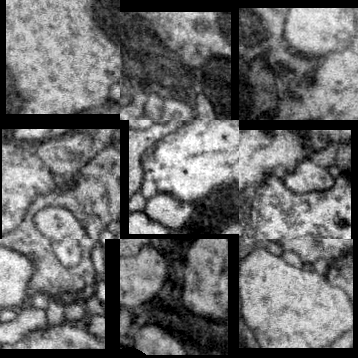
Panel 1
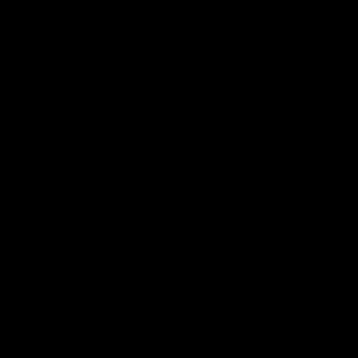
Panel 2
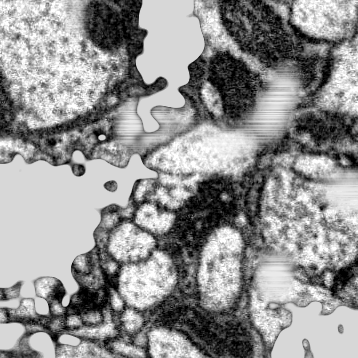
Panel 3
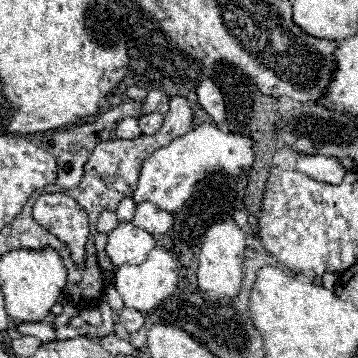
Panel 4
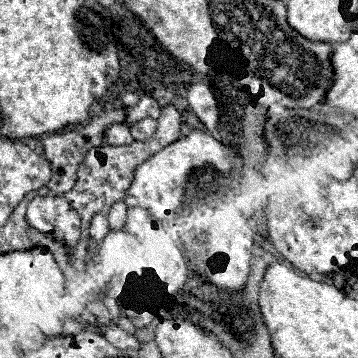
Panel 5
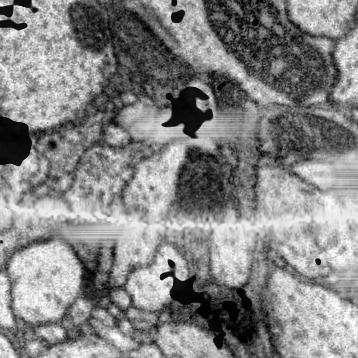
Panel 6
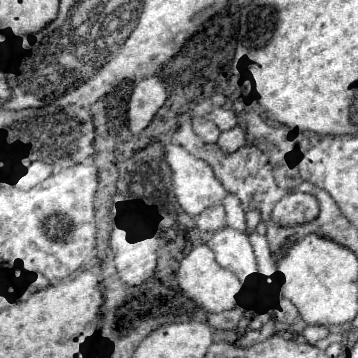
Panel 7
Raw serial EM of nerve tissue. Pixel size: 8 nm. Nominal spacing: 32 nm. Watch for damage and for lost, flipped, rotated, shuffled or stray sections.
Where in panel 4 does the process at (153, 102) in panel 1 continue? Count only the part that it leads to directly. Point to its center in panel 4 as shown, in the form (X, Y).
(157, 103)

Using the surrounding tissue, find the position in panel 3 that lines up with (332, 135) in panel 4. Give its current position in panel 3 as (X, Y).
(332, 135)

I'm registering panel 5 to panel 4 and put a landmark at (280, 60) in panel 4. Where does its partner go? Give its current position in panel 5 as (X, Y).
(272, 64)

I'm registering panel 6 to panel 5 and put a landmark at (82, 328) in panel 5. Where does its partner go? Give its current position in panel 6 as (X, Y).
(85, 332)

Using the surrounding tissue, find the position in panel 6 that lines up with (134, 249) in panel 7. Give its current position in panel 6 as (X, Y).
(233, 246)

